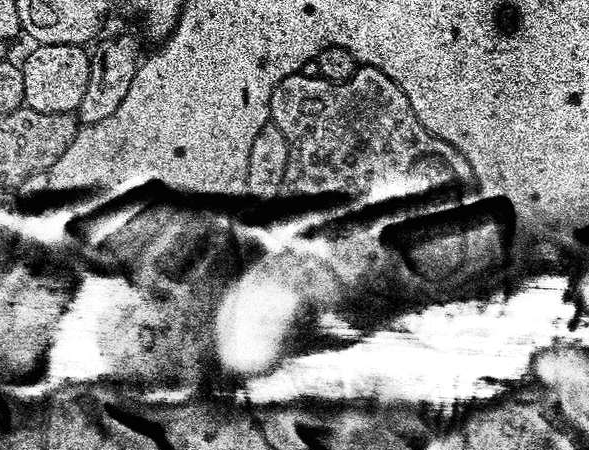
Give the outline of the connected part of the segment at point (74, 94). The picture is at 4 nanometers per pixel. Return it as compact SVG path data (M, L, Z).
M36 44L33 49L22 60L24 104L46 114L76 112L82 94L86 94L86 82L92 69L89 53L79 44Z

